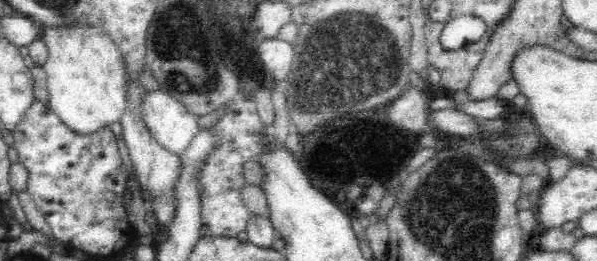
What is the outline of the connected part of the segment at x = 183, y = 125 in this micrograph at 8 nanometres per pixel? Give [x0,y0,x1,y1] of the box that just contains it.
[139,88,200,154]

